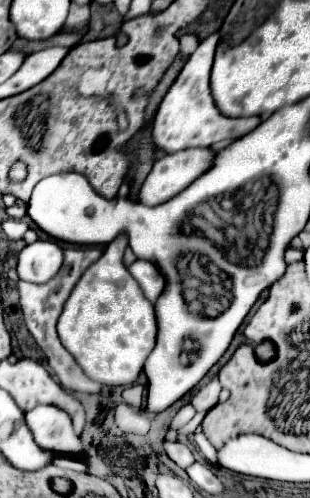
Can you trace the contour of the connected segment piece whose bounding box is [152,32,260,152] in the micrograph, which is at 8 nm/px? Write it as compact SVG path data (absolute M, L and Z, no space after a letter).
M212 32L210 36L206 36L198 48L194 50L194 54L190 56L188 64L182 68L180 76L176 78L176 82L172 84L172 88L168 90L168 94L164 96L156 118L154 118L154 144L164 150L164 152L178 152L184 148L194 148L194 146L214 146L222 140L234 140L234 138L242 138L244 134L248 134L250 130L254 130L260 124L258 116L250 116L250 118L228 118L224 114L218 112L210 90L208 90L208 80L210 80L210 68L212 68L212 60L214 60L214 50L216 44L220 40L218 32Z

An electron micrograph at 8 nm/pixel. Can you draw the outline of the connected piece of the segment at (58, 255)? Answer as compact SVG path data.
M36 240L28 244L18 254L18 278L34 284L44 284L56 276L60 270L60 262L64 260L62 248L50 240Z

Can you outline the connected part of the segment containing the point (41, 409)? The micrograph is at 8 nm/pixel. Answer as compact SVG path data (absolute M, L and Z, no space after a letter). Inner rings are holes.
M36 406L26 412L26 424L40 448L56 454L80 454L82 444L64 410L56 406Z

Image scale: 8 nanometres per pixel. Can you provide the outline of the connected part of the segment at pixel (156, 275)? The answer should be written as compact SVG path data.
M136 260L128 270L134 276L134 280L140 284L144 296L150 302L156 302L156 298L164 290L164 276L160 274L160 270L152 262L144 262L144 260Z

